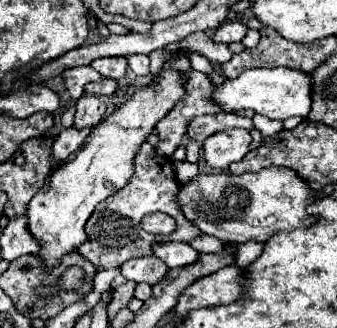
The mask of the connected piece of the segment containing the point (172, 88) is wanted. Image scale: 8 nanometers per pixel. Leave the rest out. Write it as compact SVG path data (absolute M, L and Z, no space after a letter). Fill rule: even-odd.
M182 52L178 58L164 64L160 72L160 82L138 90L130 102L112 112L102 124L94 126L90 136L84 140L80 150L64 160L48 178L46 192L38 194L28 204L28 232L38 240L38 258L46 270L52 270L70 252L76 252L80 244L88 240L84 232L86 220L92 216L96 204L106 200L110 194L118 192L134 174L134 156L154 124L172 108L174 102L182 98L182 74L190 70L190 62Z

